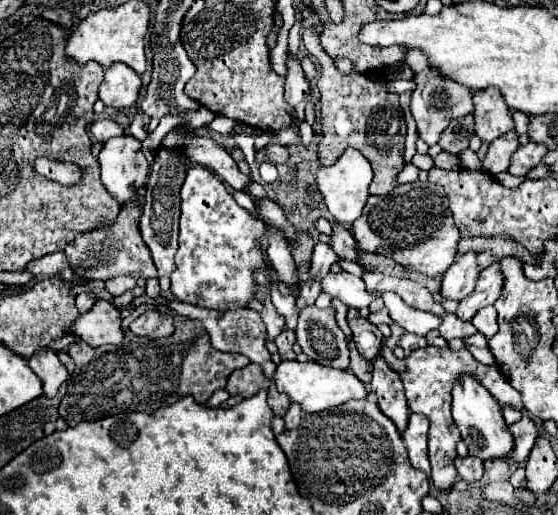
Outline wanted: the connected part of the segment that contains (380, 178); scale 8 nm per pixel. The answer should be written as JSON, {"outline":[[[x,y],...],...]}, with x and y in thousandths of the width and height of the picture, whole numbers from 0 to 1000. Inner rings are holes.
{"outline":[[[563,58],[541,66],[545,89],[559,109],[570,113],[573,148],[570,175],[577,183],[577,229],[573,256],[577,272],[566,283],[570,307],[577,318],[599,318],[609,299],[631,283],[645,291],[667,318],[670,350],[663,357],[667,377],[695,377],[713,361],[713,338],[724,326],[724,272],[728,272],[728,237],[724,217],[713,202],[713,183],[695,179],[681,159],[663,155],[656,144],[613,144],[602,136],[599,117],[577,97],[573,70]]]}

